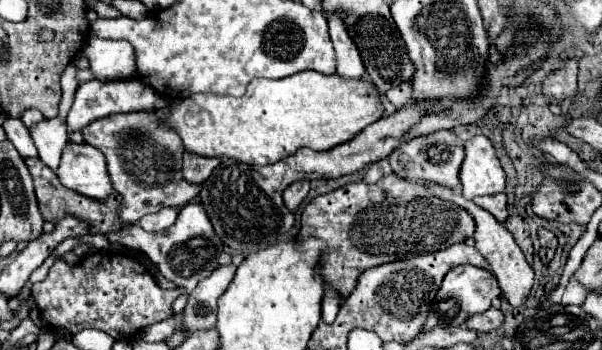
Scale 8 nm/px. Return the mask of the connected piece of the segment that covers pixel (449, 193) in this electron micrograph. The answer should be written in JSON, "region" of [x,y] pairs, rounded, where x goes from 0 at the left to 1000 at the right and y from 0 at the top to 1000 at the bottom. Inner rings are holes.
{"region":[[[709,523],[709,534],[719,540],[719,551],[726,551],[729,563],[739,563],[739,569],[746,569],[746,574],[756,574],[762,591],[769,591],[769,597],[776,597],[776,603],[782,609],[782,620],[789,626],[789,643],[792,643],[789,671],[786,671],[792,717],[812,746],[816,774],[822,780],[822,791],[826,791],[826,803],[829,803],[829,820],[832,820],[836,843],[842,849],[842,860],[846,860],[852,877],[869,871],[872,854],[875,854],[875,843],[879,843],[879,831],[882,831],[882,820],[885,820],[885,769],[875,757],[872,729],[869,729],[865,711],[859,706],[859,694],[855,694],[852,671],[842,660],[842,649],[839,649],[836,637],[822,631],[819,614],[806,609],[806,597],[799,597],[799,591],[792,591],[786,574],[772,569],[762,546],[739,540],[739,534],[719,529],[719,523]]]}

